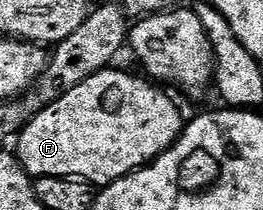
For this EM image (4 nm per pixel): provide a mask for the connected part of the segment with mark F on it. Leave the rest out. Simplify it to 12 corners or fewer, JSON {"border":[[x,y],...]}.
{"border":[[102,69],[17,137],[32,179],[106,187],[178,141],[146,76]]}

